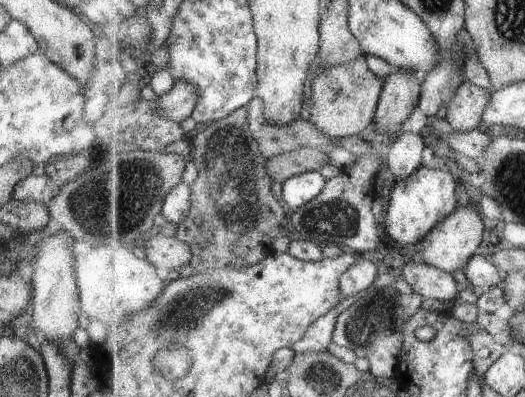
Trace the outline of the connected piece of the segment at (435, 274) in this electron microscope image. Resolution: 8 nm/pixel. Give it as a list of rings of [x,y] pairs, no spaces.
[[[408,261],[398,272],[411,286],[413,292],[423,298],[436,298],[437,300],[453,300],[459,294],[457,280],[450,272],[434,267],[422,261]]]

